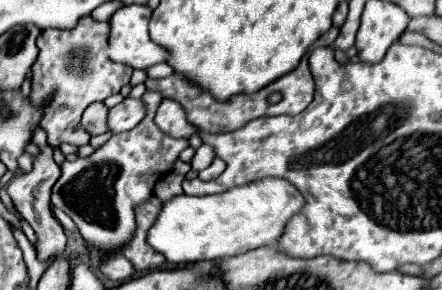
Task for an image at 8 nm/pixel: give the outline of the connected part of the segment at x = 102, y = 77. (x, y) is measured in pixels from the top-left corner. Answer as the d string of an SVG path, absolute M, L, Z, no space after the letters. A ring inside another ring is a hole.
M83 16L73 30L47 28L39 34L39 58L31 68L33 76L29 100L35 106L43 106L39 126L47 132L49 144L53 148L59 148L61 144L89 144L91 134L81 126L81 116L85 108L93 102L103 102L107 96L117 94L125 84L129 84L133 68L125 64L115 64L107 58L107 40L109 22L99 22L91 16Z

